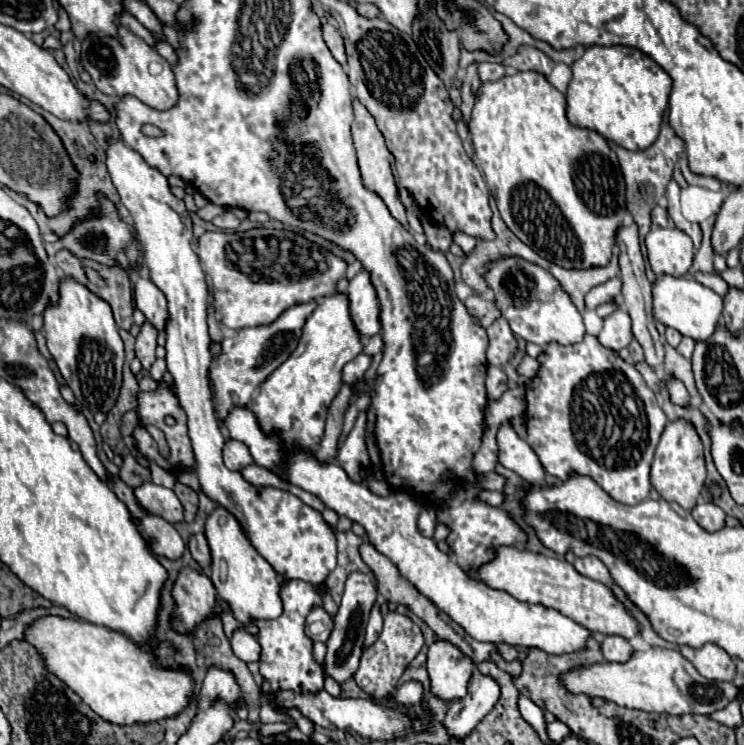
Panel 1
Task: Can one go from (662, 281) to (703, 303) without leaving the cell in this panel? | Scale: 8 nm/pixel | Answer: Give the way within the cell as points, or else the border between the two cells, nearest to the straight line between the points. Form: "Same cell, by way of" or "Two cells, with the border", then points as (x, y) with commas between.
Same cell, by way of (703, 301)

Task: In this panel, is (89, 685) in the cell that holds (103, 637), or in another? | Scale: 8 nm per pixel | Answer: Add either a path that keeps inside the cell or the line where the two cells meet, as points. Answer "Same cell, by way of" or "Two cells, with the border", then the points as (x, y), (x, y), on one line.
Same cell, by way of (97, 661)

